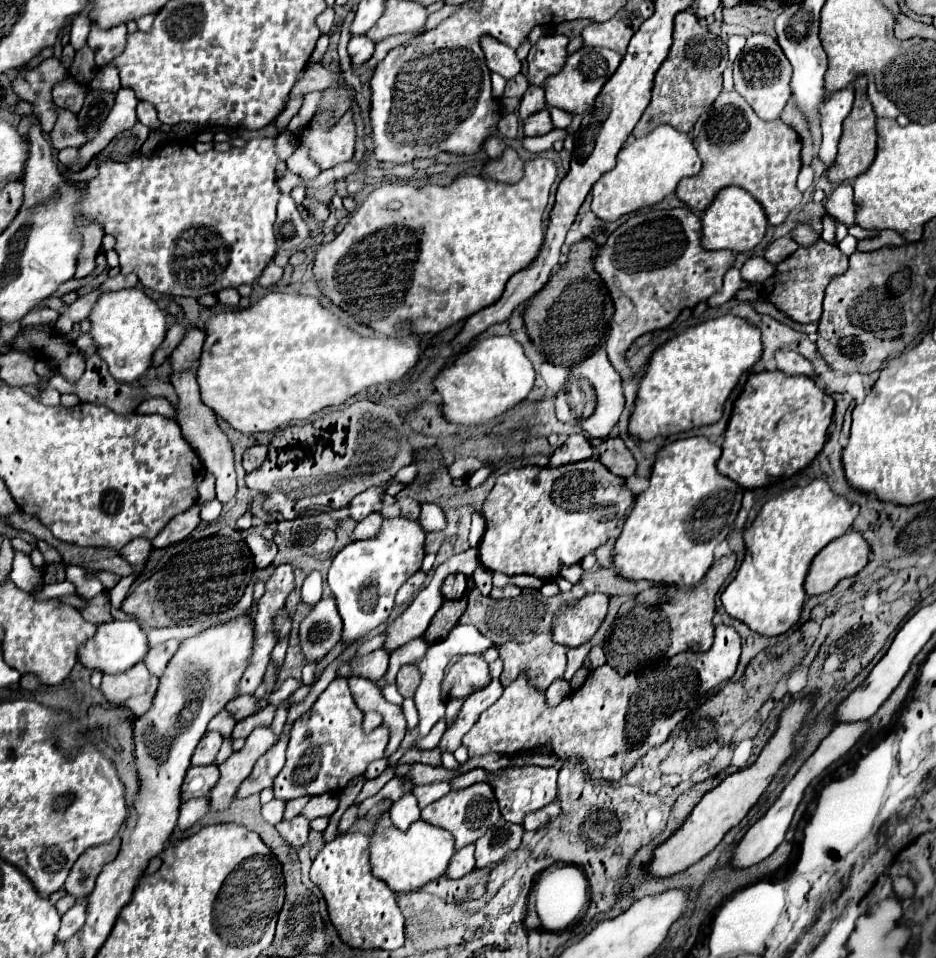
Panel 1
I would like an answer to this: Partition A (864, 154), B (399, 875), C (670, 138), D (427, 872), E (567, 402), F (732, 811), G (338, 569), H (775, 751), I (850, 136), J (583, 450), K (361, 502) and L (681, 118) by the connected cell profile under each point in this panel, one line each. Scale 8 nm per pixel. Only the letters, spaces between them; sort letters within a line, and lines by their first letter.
A I
B D
C
E
F H
G
J
K
L

